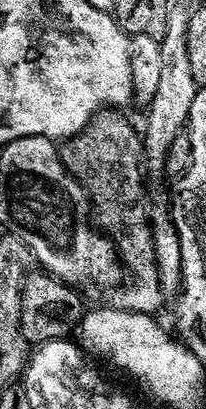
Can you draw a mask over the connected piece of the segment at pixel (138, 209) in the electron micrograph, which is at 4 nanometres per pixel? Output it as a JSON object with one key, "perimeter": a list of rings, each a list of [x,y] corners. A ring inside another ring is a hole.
{"perimeter":[[[121,109],[97,111],[79,134],[60,144],[59,150],[65,168],[85,188],[92,210],[101,214],[100,230],[112,239],[117,254],[121,256],[124,270],[133,274],[133,283],[126,282],[116,292],[116,306],[123,311],[156,316],[167,295],[161,289],[153,248],[151,198],[149,199],[149,191],[145,188],[146,172],[143,170],[146,166],[145,144],[142,132],[138,128],[136,131],[129,124],[125,113]]]}

